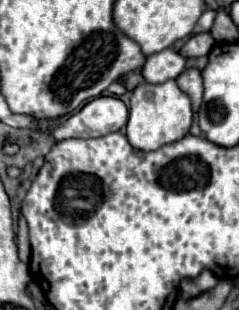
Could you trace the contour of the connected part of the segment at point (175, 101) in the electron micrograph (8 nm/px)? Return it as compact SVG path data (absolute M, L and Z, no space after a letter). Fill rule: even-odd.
M169 79L159 85L145 83L133 105L133 121L135 125L127 123L127 139L129 143L139 149L139 151L155 151L163 145L175 143L183 139L189 133L191 121L193 121L193 111L191 111L191 99L187 93L183 93L177 85L175 79Z

